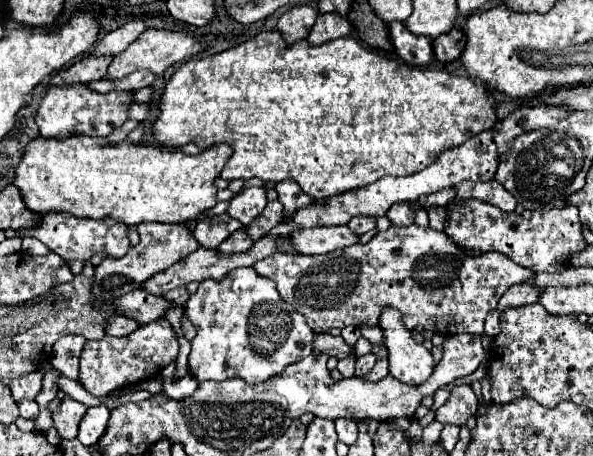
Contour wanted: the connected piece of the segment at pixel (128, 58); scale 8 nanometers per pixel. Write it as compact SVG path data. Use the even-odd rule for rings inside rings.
M149 29L135 41L135 45L129 45L129 49L125 49L125 53L115 55L113 65L109 65L107 79L115 81L115 79L121 79L121 77L125 77L133 71L139 71L139 69L149 69L157 75L163 75L171 65L183 63L185 59L189 59L191 55L197 55L201 51L203 51L203 45L185 33L167 31L167 29Z

